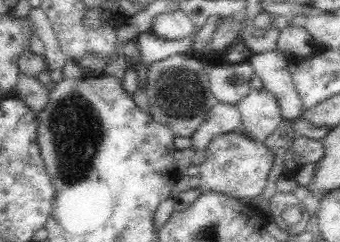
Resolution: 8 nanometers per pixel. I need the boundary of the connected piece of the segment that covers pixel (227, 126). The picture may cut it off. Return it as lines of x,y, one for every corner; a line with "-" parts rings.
217,102
195,130
191,138
191,149
202,150
217,134
235,131
241,125
239,107

